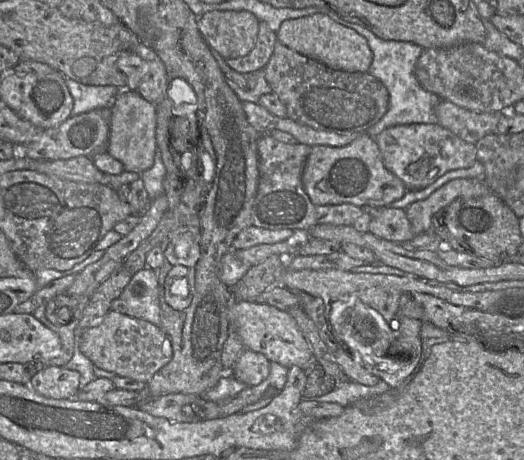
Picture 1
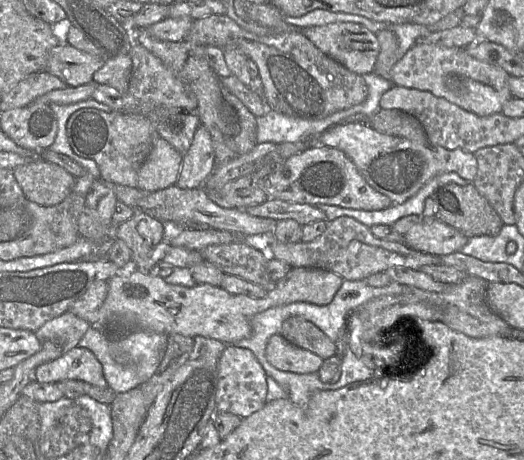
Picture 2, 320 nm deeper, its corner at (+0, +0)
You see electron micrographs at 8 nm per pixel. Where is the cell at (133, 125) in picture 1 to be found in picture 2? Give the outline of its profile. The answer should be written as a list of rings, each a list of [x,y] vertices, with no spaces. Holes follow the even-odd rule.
[[[159,137],[138,172],[137,188],[154,192],[175,185],[184,155]]]

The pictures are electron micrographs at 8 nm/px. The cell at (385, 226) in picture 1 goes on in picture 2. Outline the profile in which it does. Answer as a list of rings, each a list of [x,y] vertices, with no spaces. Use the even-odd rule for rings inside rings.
[[[423,218],[404,235],[404,243],[417,251],[444,256],[457,251],[468,242],[468,237],[437,218]]]

